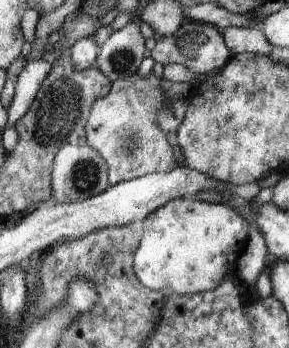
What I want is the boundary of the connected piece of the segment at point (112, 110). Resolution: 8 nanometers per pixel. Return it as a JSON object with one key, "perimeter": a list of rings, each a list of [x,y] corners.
{"perimeter":[[[151,72],[147,77],[135,73],[111,82],[109,93],[93,103],[85,125],[85,143],[105,160],[110,186],[147,174],[169,173],[180,164],[172,139],[157,125],[157,111],[163,110],[165,100],[161,80]]]}

